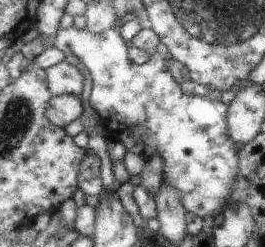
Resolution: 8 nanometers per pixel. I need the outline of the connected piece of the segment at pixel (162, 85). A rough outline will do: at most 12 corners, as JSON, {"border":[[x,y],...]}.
{"border":[[118,27],[61,29],[107,136],[148,160],[187,212],[240,177],[229,107],[185,95],[160,49],[139,66]]}

